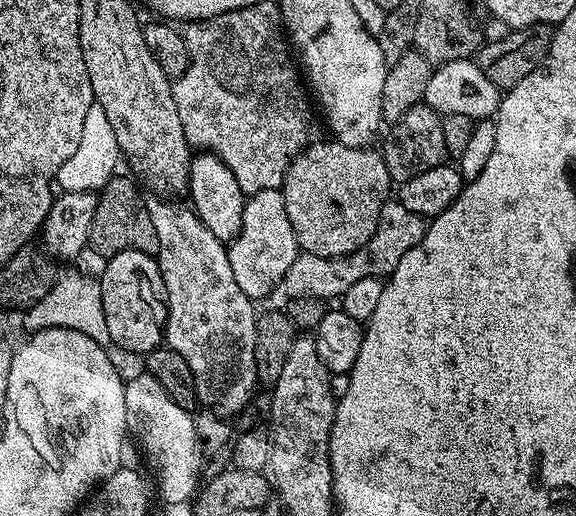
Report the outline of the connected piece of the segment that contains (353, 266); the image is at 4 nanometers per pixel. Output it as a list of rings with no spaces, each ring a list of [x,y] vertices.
[[[389,198],[388,202],[382,205],[382,213],[378,217],[378,229],[374,229],[374,237],[370,237],[370,241],[366,241],[362,249],[337,259],[301,253],[296,256],[294,265],[290,265],[286,277],[280,282],[279,290],[285,291],[289,300],[303,295],[323,301],[339,300],[346,293],[346,289],[350,289],[354,281],[362,281],[362,277],[391,275],[398,261],[402,261],[402,257],[406,257],[406,253],[410,253],[410,249],[414,249],[414,245],[422,241],[425,230],[425,216],[406,209],[406,205],[402,205],[399,198]]]

